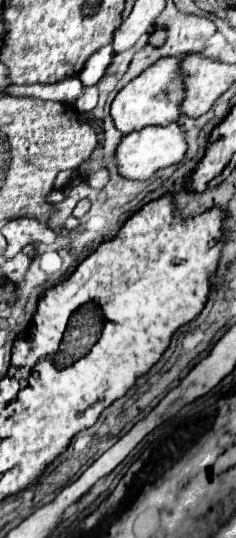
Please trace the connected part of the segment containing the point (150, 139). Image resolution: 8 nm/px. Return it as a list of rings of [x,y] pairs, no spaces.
[[[169,123],[165,127],[163,125],[143,127],[141,131],[133,131],[121,139],[121,143],[117,145],[117,151],[115,151],[115,165],[117,165],[119,175],[123,175],[125,179],[143,181],[143,179],[149,179],[155,171],[179,163],[183,159],[185,151],[187,151],[185,135],[177,123]]]

